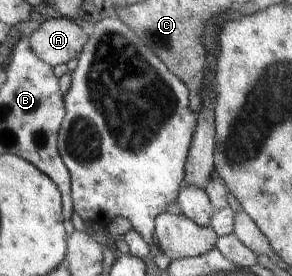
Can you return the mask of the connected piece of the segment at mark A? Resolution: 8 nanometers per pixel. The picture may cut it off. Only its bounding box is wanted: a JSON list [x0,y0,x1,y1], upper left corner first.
[30,16,91,67]

